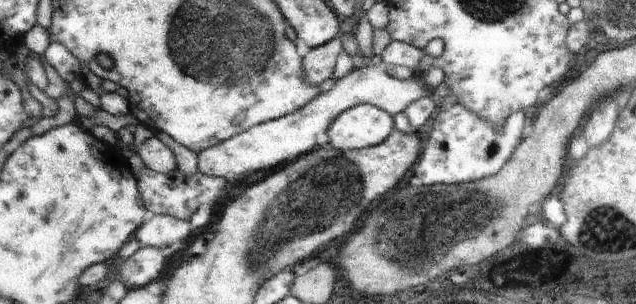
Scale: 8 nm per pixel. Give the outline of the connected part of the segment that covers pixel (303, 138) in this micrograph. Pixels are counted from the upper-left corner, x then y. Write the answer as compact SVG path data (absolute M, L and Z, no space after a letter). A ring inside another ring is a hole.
M382 61L380 64L349 70L345 76L336 79L335 86L331 90L319 93L312 102L304 104L291 114L258 124L239 135L233 135L231 139L225 139L199 151L198 171L209 176L227 178L229 172L239 176L261 168L277 166L281 162L293 162L315 150L318 147L317 134L327 132L333 120L348 108L369 103L393 116L420 98L434 97L433 88L429 88L425 79L419 74L410 79L398 79L387 74L387 66L388 64Z

